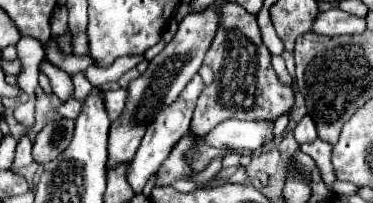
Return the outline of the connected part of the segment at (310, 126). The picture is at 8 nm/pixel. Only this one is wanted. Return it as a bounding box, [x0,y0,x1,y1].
[294,114,318,144]

